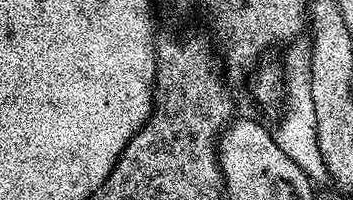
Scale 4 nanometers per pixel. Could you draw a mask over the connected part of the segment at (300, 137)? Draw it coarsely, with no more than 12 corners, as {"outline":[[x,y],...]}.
{"outline":[[286,46],[275,141],[309,180],[328,180],[317,147],[311,46]]}

